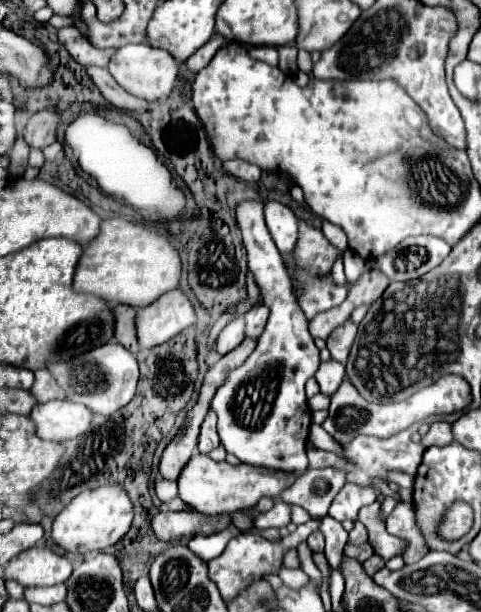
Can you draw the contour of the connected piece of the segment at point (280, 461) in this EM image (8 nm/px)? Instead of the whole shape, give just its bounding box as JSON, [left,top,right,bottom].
[211,202,319,472]

